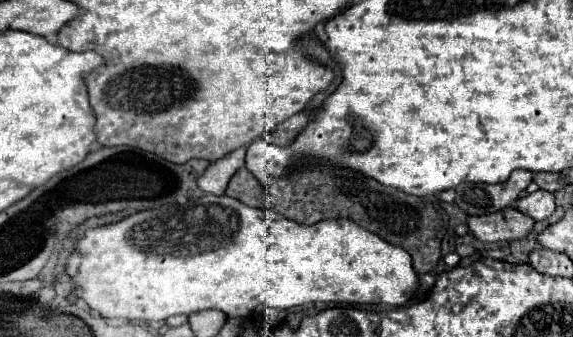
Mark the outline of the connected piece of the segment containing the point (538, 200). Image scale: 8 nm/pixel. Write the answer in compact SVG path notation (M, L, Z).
M537 190L533 194L527 194L525 198L519 198L515 202L515 208L525 216L531 216L533 220L547 220L555 210L555 198L551 192Z

